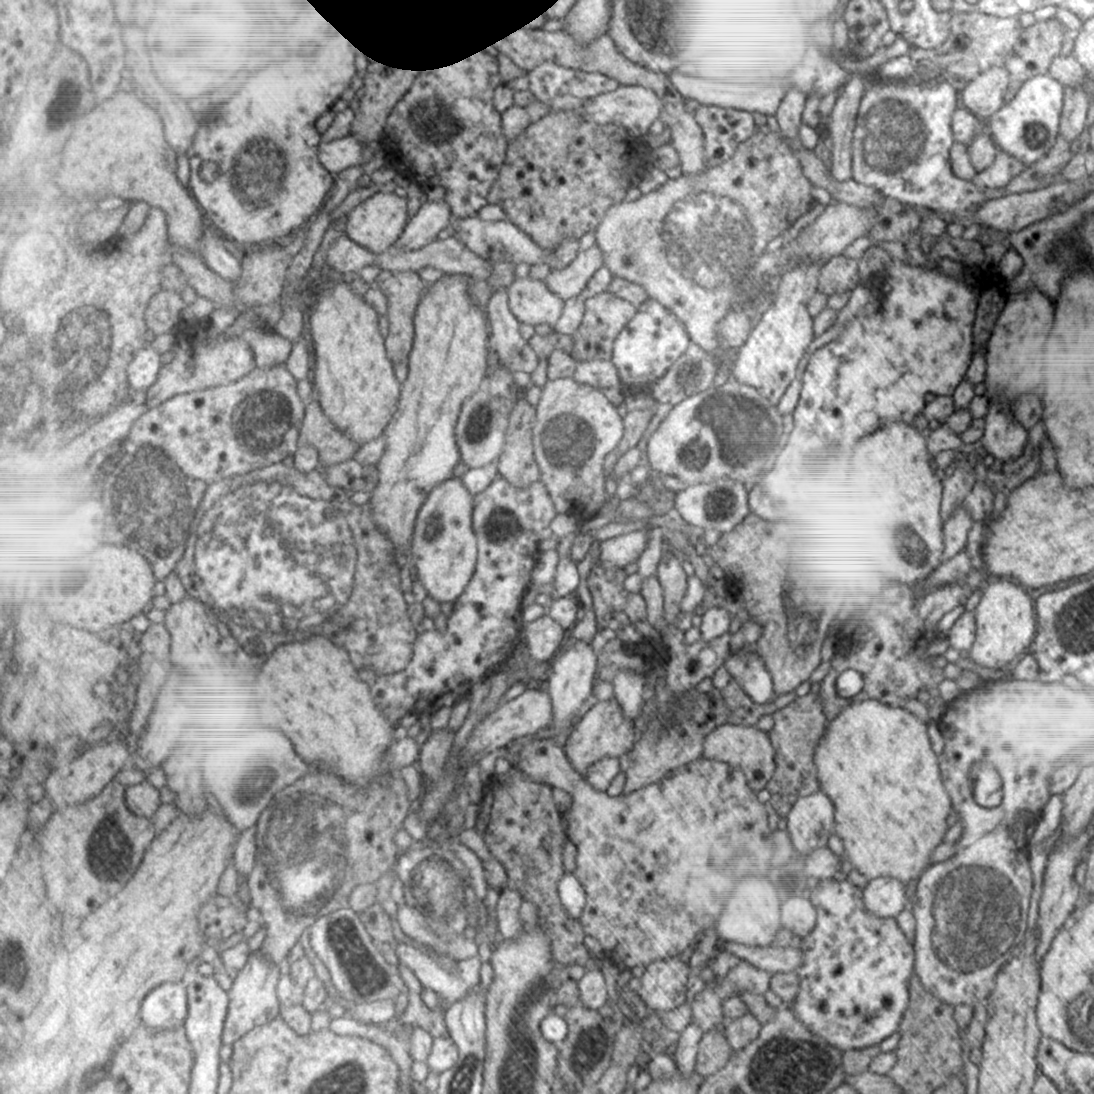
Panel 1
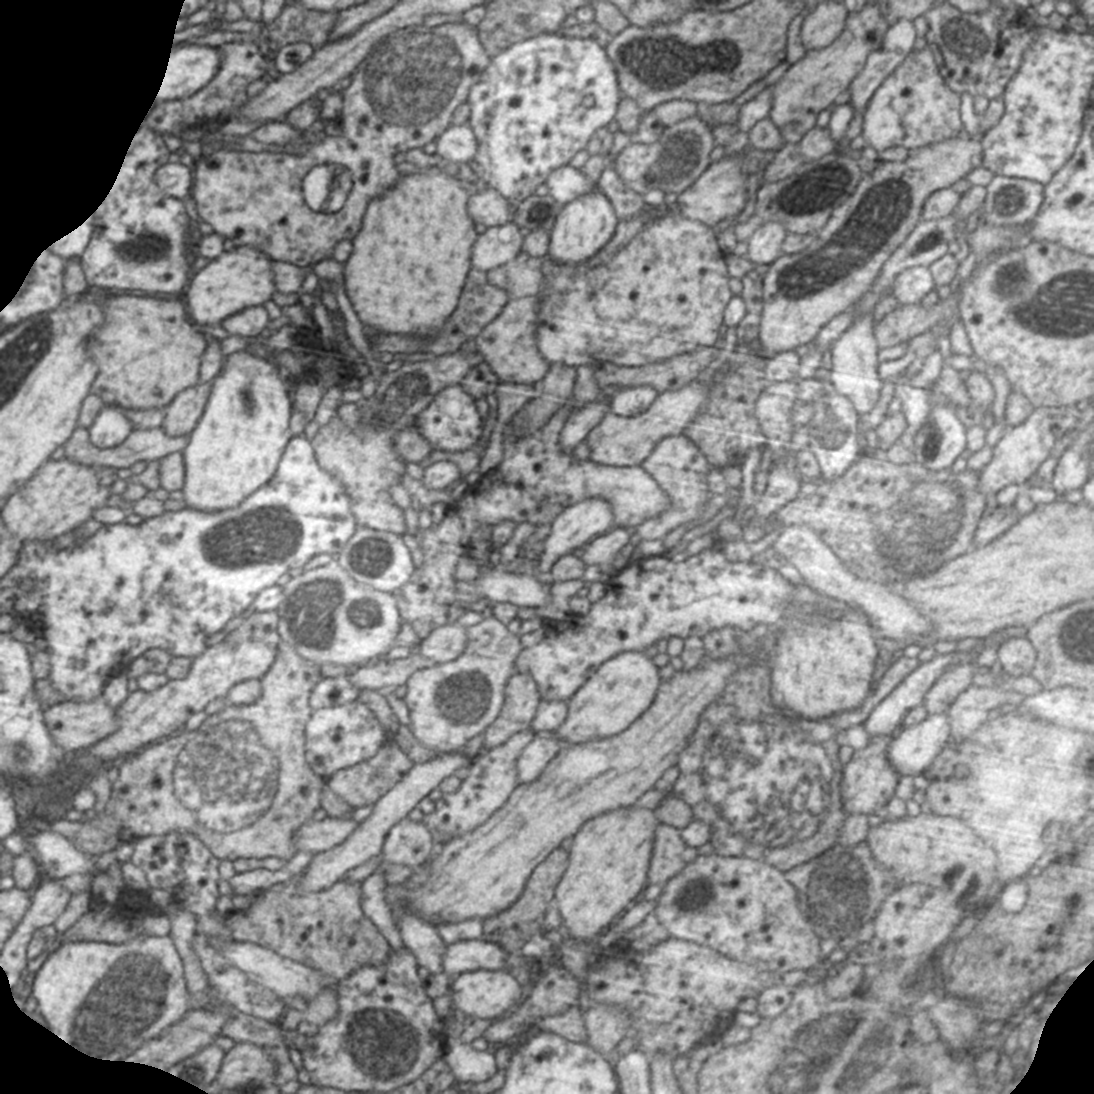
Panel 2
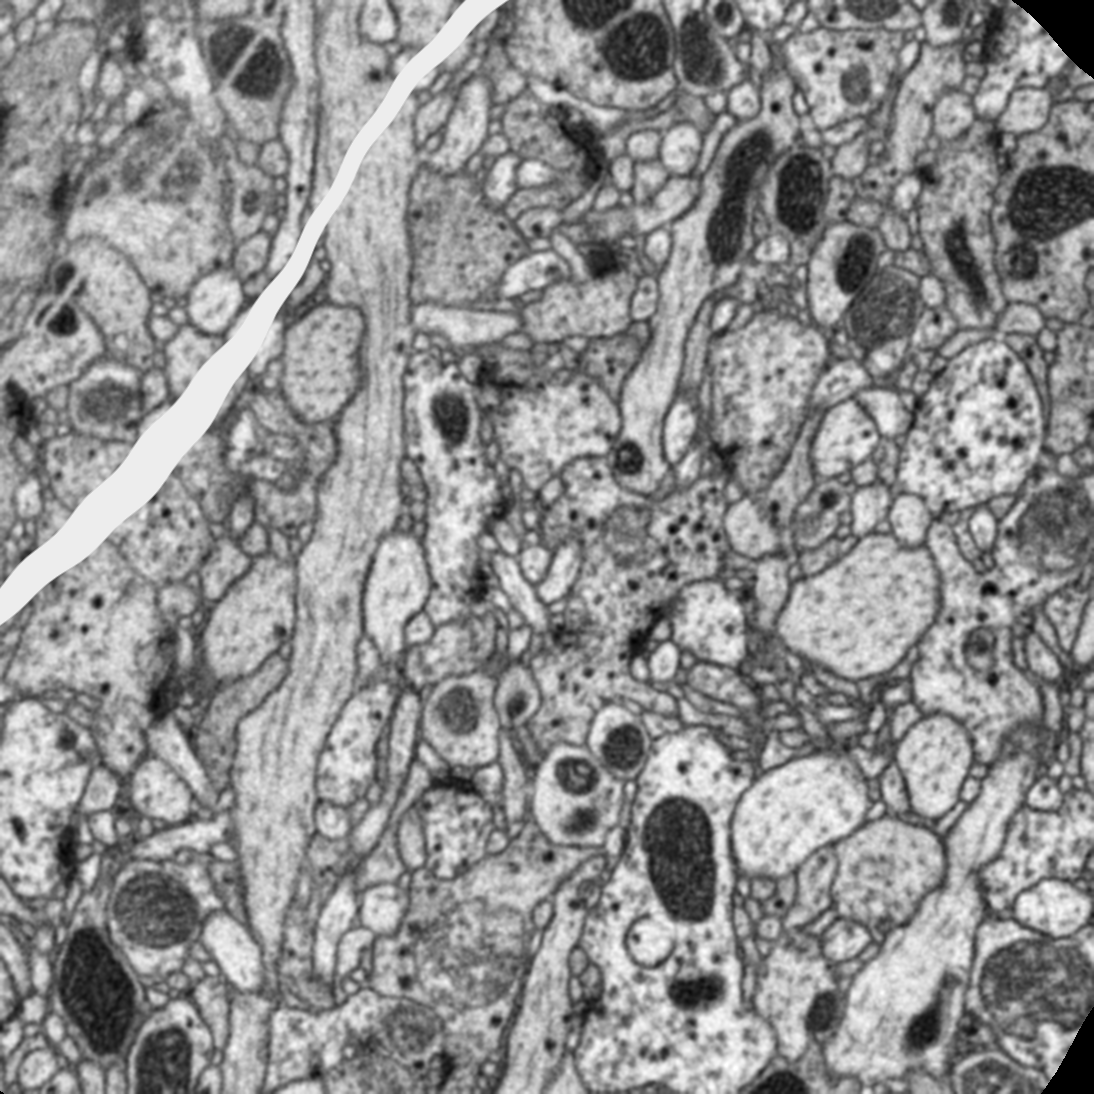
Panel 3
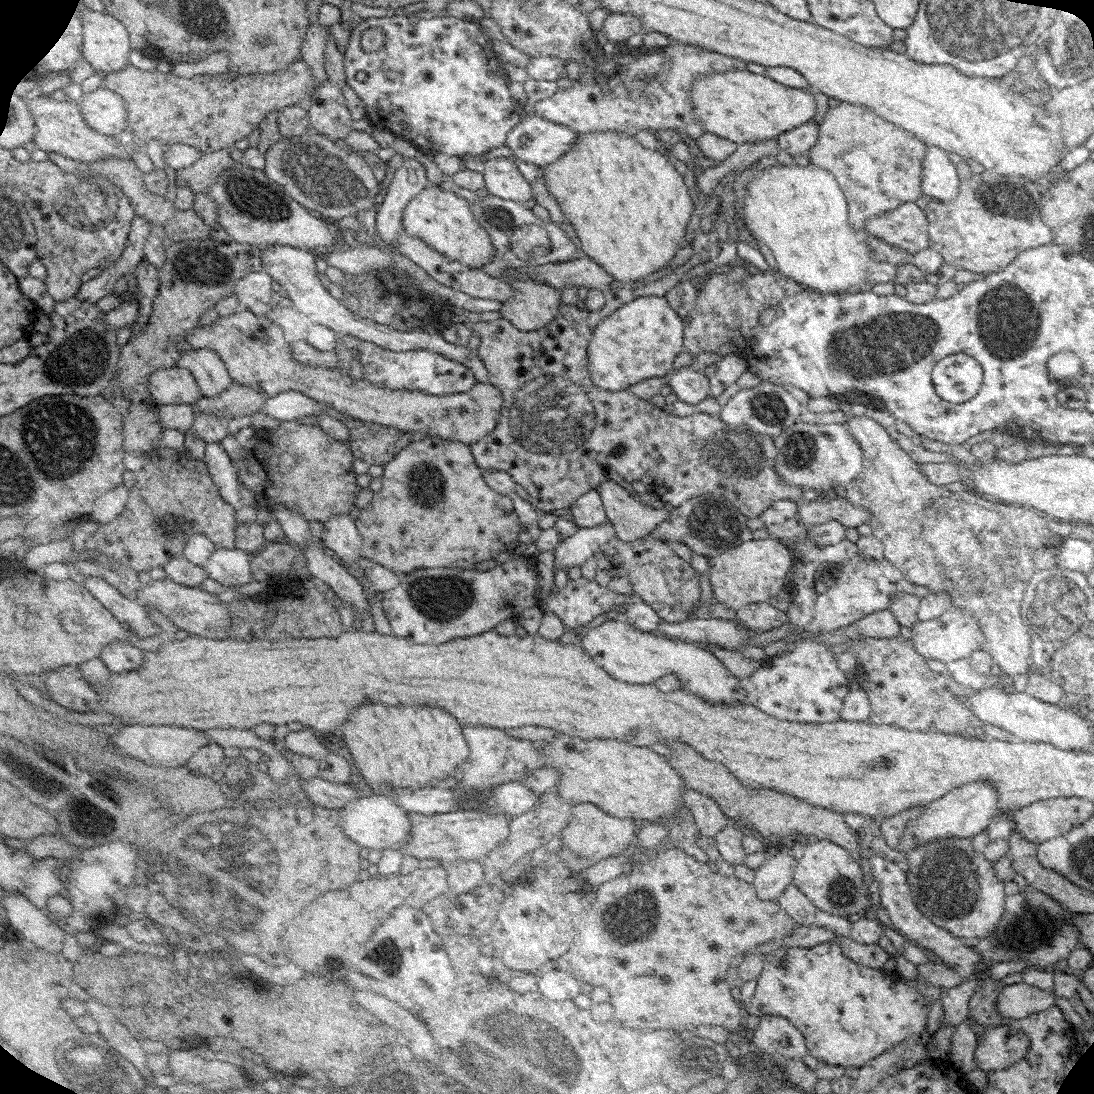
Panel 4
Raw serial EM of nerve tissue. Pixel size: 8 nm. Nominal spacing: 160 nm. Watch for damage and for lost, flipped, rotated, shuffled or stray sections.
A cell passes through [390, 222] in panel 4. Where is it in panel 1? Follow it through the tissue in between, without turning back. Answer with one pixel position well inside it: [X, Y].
[798, 916]

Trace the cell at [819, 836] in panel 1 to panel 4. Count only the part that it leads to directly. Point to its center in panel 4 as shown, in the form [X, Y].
[502, 180]

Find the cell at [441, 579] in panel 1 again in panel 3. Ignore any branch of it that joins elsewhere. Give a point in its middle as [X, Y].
[397, 584]

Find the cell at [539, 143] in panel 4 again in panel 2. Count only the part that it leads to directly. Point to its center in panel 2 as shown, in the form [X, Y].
[488, 206]

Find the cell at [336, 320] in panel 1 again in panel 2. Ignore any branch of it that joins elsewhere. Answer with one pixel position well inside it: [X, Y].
[609, 867]

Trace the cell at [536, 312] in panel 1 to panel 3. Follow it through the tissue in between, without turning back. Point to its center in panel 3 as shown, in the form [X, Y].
[331, 820]

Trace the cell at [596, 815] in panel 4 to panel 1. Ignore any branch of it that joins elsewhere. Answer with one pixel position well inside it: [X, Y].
[332, 447]

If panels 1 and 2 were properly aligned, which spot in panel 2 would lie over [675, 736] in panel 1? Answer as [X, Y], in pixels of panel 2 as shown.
[548, 400]

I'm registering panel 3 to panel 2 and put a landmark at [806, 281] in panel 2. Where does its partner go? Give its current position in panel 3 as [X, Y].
[720, 241]

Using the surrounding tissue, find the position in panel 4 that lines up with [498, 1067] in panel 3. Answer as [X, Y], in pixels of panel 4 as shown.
[1092, 521]

